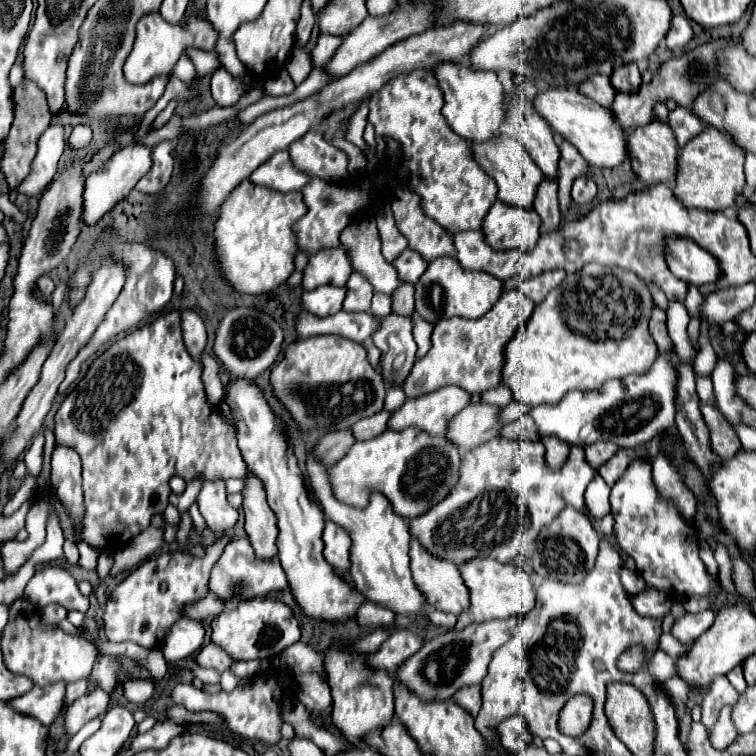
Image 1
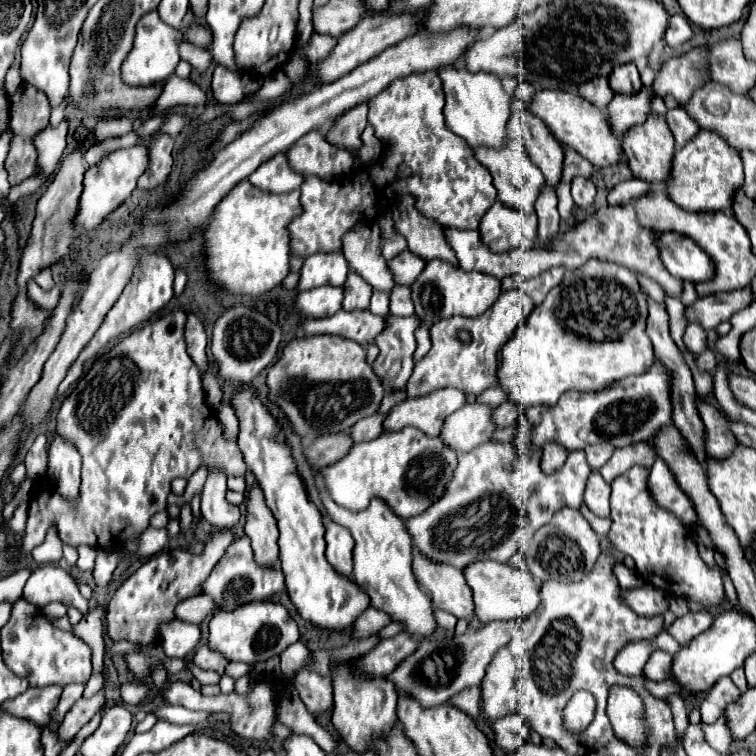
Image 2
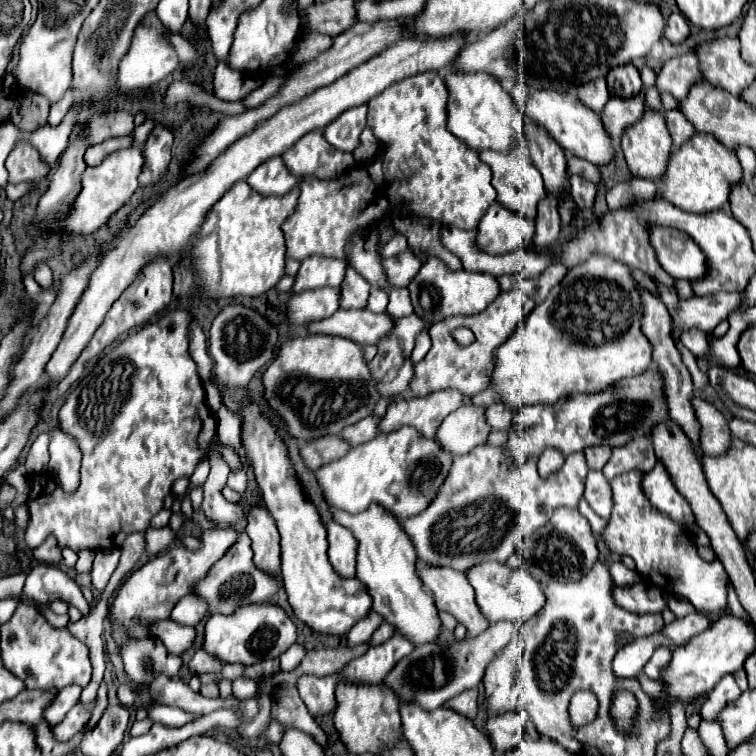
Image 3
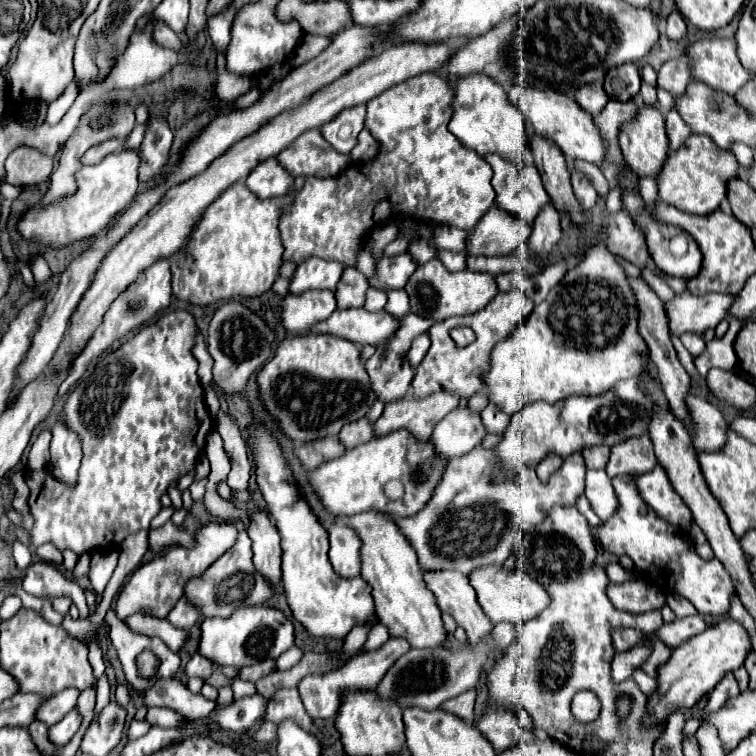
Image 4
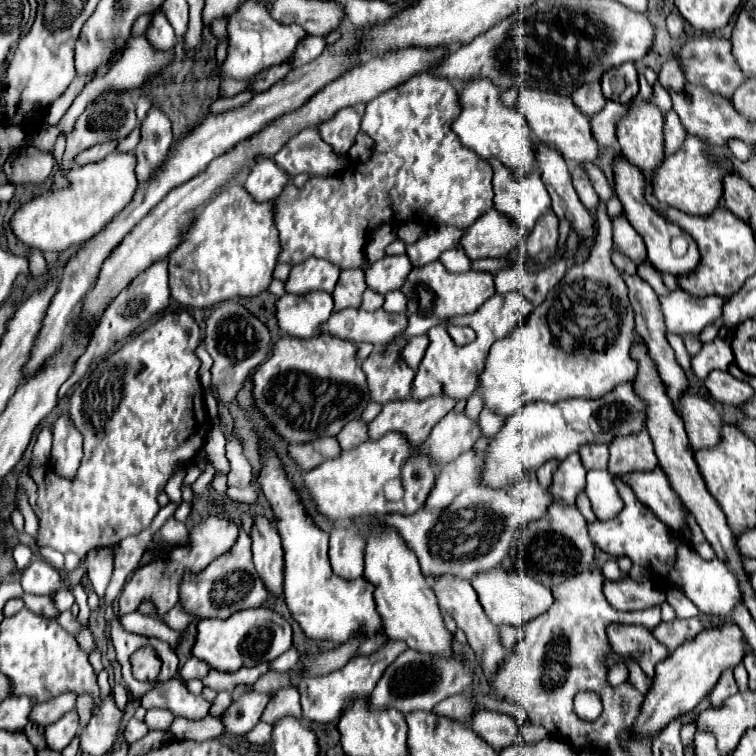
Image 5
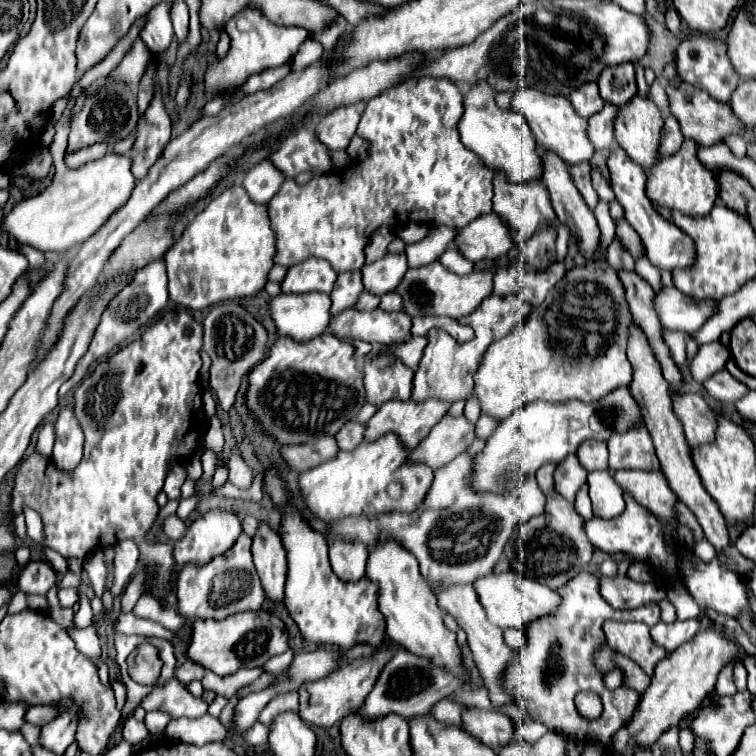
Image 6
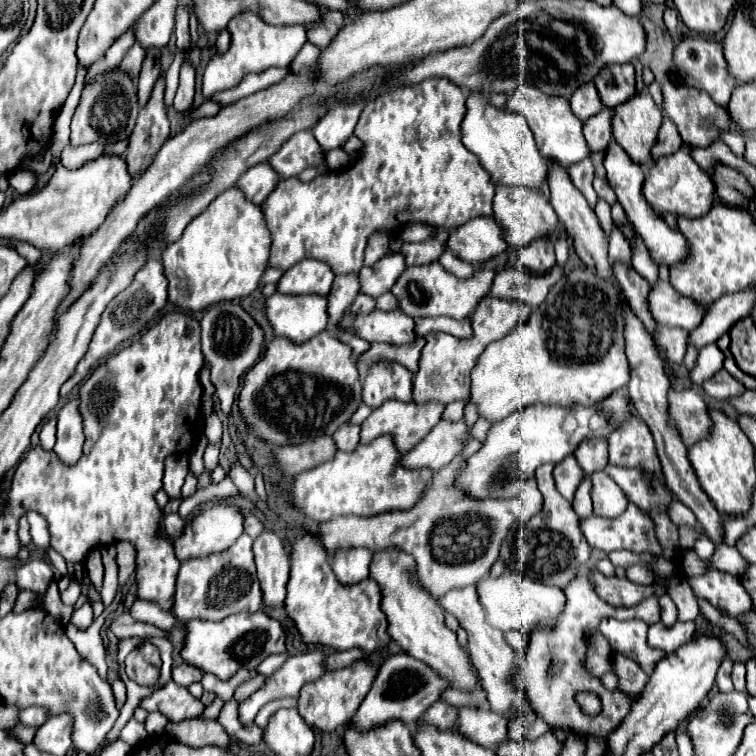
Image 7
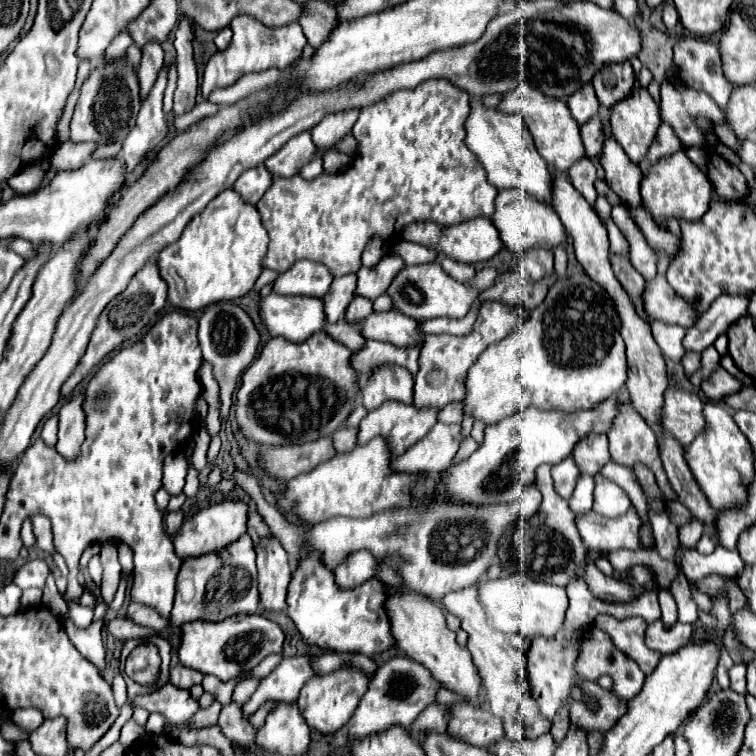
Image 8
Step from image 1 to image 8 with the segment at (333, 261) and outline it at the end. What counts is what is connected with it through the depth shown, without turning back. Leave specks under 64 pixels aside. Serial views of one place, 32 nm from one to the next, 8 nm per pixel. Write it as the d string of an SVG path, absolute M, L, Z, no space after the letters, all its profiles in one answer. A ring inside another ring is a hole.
M298 260L288 272L280 274L274 282L276 294L292 294L292 296L316 296L322 298L332 284L332 274L324 264L316 264L310 260Z

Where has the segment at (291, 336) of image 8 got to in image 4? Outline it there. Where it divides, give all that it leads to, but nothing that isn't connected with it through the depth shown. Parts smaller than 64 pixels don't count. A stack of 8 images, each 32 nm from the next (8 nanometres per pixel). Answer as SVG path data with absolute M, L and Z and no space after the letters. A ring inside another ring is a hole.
M308 290L300 296L288 294L282 300L280 322L288 334L308 336L312 326L326 320L336 310L332 290Z

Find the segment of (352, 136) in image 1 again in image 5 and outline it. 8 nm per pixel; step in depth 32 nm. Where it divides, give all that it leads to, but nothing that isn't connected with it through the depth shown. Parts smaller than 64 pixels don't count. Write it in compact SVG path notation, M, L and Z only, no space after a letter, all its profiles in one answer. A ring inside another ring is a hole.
M354 104L354 106L342 108L340 112L336 112L330 120L326 120L318 126L320 138L326 144L330 144L334 152L342 154L344 146L352 146L354 136L360 130L364 108L366 108L366 104Z

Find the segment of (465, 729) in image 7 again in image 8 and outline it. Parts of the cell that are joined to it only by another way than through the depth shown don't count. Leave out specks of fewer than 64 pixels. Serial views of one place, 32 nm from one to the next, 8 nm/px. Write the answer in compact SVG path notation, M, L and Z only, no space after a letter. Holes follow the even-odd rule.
M448 704L448 714L446 732L472 746L488 748L504 736L502 720L484 708L472 708L470 704Z

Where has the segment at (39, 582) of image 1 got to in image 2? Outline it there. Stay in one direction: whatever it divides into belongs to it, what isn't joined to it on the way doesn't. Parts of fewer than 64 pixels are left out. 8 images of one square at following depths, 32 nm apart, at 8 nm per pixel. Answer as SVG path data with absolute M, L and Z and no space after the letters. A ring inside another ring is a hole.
M44 564L32 570L24 586L24 598L38 608L44 608L50 602L62 602L66 606L78 608L82 614L88 612L82 610L86 608L86 600L82 600L76 580L66 570L52 564Z

